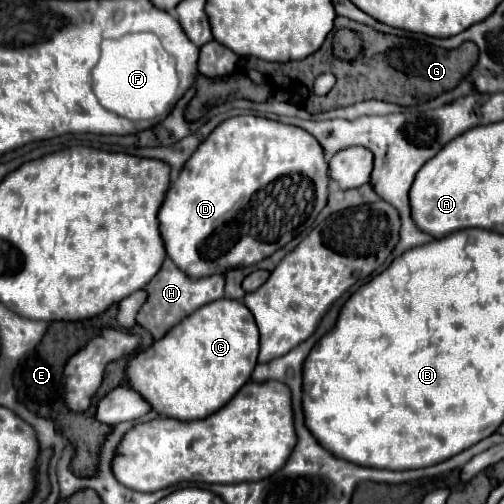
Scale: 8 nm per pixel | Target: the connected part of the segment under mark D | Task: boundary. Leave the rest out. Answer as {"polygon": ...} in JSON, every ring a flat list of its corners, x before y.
{"polygon":[[234,116,214,128,170,186,158,214,166,252,190,278,254,266,284,248,298,232,302,234,312,228,316,216,328,202,328,184,330,176,324,150,310,132,262,116]]}

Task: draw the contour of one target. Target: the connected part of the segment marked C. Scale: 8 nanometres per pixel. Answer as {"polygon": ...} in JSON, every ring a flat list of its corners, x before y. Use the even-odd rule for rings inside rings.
{"polygon":[[220,298,184,318,162,340,130,358,128,386,138,390,156,412,178,420,202,420,218,412,250,380,256,366,260,332,242,300]]}

